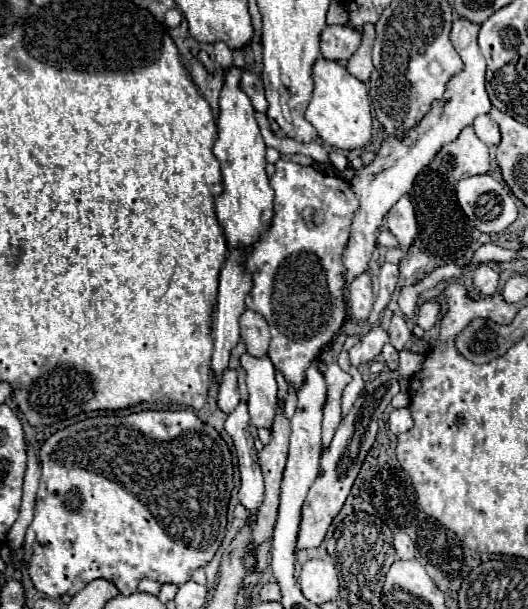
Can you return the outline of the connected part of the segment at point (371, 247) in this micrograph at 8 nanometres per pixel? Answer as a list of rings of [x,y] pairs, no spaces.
[[[468,20],[454,22],[452,32],[450,32],[450,42],[464,62],[462,72],[458,72],[450,78],[450,82],[446,84],[444,96],[432,104],[432,108],[418,120],[418,124],[414,124],[410,130],[406,130],[400,138],[394,134],[384,136],[374,162],[370,162],[368,166],[362,166],[360,170],[354,170],[354,178],[350,180],[350,188],[354,190],[354,194],[358,198],[358,210],[354,214],[354,222],[350,228],[350,238],[348,238],[344,252],[342,252],[342,264],[346,268],[346,276],[344,276],[346,284],[352,284],[352,280],[356,276],[360,276],[362,272],[368,270],[370,256],[376,250],[376,236],[380,232],[378,228],[382,224],[382,218],[398,202],[400,196],[410,192],[416,176],[432,162],[432,158],[438,154],[438,150],[444,144],[450,144],[458,138],[462,128],[470,126],[476,116],[490,112],[492,104],[490,104],[486,88],[484,88],[486,62],[484,62],[484,56],[478,48],[478,42],[476,42],[478,30],[480,30],[480,26],[470,24]]]

